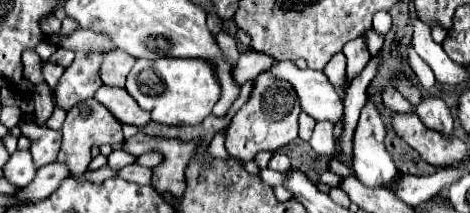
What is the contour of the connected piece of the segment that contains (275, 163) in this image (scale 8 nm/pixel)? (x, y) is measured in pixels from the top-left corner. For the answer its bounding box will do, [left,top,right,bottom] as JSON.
[267,153,291,171]

